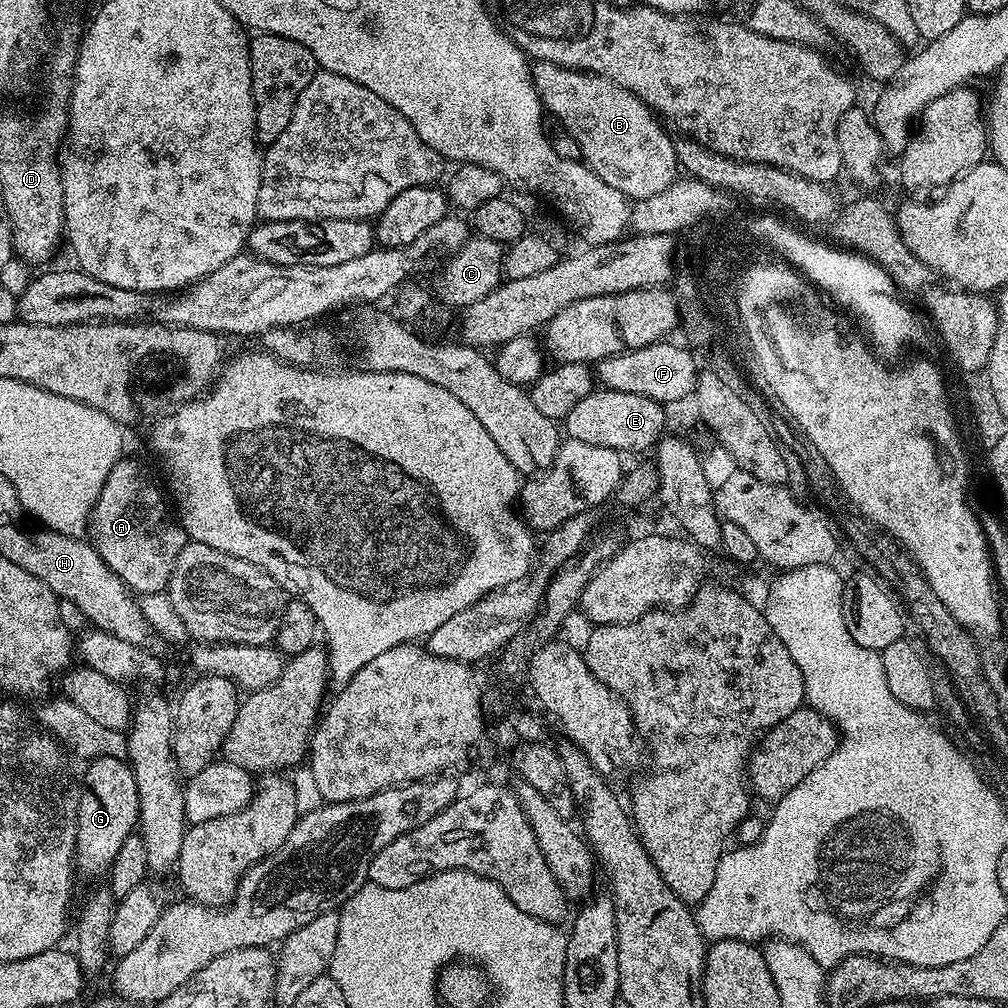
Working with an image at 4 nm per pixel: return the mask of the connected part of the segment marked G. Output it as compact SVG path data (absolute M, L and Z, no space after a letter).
M98 757L84 769L84 789L79 789L76 801L76 868L88 876L103 877L114 858L118 858L122 842L137 831L140 822L138 782L131 763L118 757Z

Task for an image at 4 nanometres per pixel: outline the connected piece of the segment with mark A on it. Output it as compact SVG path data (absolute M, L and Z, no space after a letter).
M120 459L114 470L110 470L110 478L106 478L106 486L102 486L102 494L88 522L86 536L102 562L135 593L164 592L186 537L162 488L160 493L159 486L128 459Z

